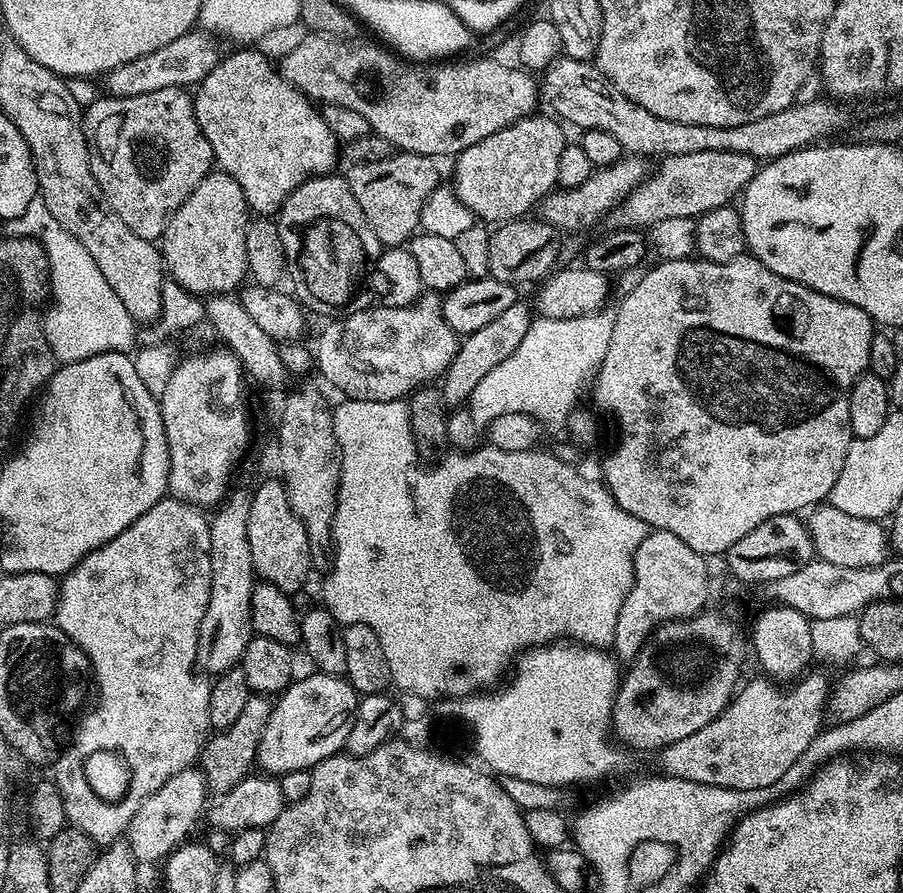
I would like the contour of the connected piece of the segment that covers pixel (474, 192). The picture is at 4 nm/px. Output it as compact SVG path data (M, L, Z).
M540 115L524 116L518 122L498 130L498 134L490 134L490 138L482 138L482 142L474 142L474 146L462 150L454 157L456 173L453 174L451 183L454 185L458 199L472 211L477 221L499 226L505 220L527 217L531 213L528 211L531 208L533 211L540 201L557 187L558 158L562 158L562 150L566 143L563 132L565 129L559 119L551 115L548 115L549 117Z

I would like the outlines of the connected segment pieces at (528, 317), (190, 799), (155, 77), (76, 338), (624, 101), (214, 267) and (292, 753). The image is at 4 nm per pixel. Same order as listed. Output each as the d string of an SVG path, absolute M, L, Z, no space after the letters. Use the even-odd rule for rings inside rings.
M517 302L482 329L465 335L459 341L454 358L442 377L444 403L449 409L455 410L467 405L468 399L474 394L474 386L478 386L478 382L482 382L482 378L486 378L486 374L498 366L498 362L506 362L506 358L518 350L518 345L522 338L526 338L526 330L530 330L534 319L533 309L529 305L528 308L524 302Z
M193 766L182 769L174 778L167 780L150 798L134 810L134 818L130 818L126 843L132 856L141 865L163 861L176 849L176 845L185 843L188 834L206 812L209 803L210 789L204 780L204 774L199 767Z
M193 30L182 38L174 38L174 42L166 42L162 50L154 50L154 54L146 54L142 58L134 58L134 62L126 62L103 77L108 87L107 95L112 98L137 96L138 94L154 94L154 90L167 88L191 89L218 66L222 59L221 41L207 30Z
M32 200L18 218L7 221L6 228L9 237L31 236L46 250L50 303L42 319L46 342L57 361L73 364L107 352L131 353L137 347L136 321L126 306L122 306L118 294L110 290L110 282L106 282L102 270L98 270L98 262L90 258L90 250L86 250L70 230L62 230L62 225L54 219L54 214L50 214L44 200Z
M567 58L556 60L545 68L538 87L543 103L548 103L553 108L551 111L565 125L573 124L579 130L602 130L622 142L625 153L645 158L699 154L702 150L730 150L767 162L798 148L815 145L823 141L820 140L823 136L842 131L852 120L843 103L832 98L821 98L805 104L797 102L786 110L778 110L778 114L758 118L758 122L742 122L742 126L690 126L690 122L670 122L666 118L658 118L658 114L650 114L646 106L630 102L630 98L626 98L614 82L606 79L595 63Z
M223 170L209 172L168 219L162 237L162 264L167 275L199 298L239 289L245 283L244 276L246 280L249 275L246 254L249 223L250 209L242 186Z
M313 671L311 675L301 680L300 677L293 679L273 703L270 722L266 722L262 742L258 742L256 764L261 773L279 778L294 770L311 770L318 762L337 755L347 745L358 707L358 694L352 689L352 681L344 676L328 676L324 672Z

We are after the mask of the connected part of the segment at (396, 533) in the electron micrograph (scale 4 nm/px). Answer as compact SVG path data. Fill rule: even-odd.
M344 398L341 401L332 412L333 429L342 449L339 453L341 474L340 489L336 495L336 517L332 523L332 569L324 580L322 604L336 619L337 625L365 624L378 634L378 642L382 642L382 651L386 653L386 663L390 666L392 684L400 687L401 693L421 696L426 702L439 702L491 689L501 683L500 675L504 671L507 673L517 655L529 646L560 642L565 638L587 644L589 648L612 648L618 610L632 585L632 556L650 529L644 521L634 518L634 514L626 514L599 479L583 476L578 469L571 468L566 461L548 452L515 452L491 446L456 450L439 462L426 466L414 446L408 405L404 400L378 402Z

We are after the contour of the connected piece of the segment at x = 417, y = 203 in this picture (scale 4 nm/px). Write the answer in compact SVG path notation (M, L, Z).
M393 151L390 158L382 158L382 162L362 162L353 164L346 172L346 179L358 206L362 206L362 214L366 214L366 222L370 222L370 230L380 240L384 248L399 248L407 245L420 228L422 210L430 198L430 194L441 183L440 172L436 169L437 161L430 156L413 152Z

